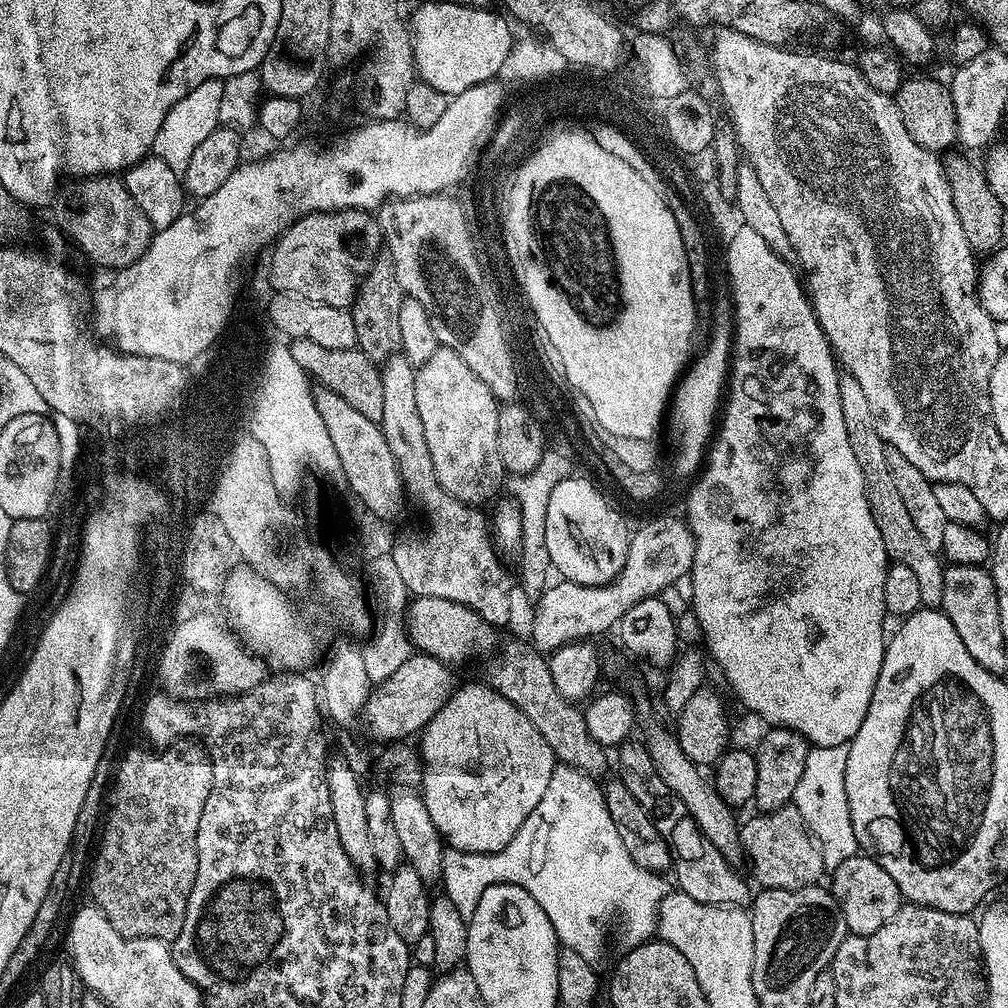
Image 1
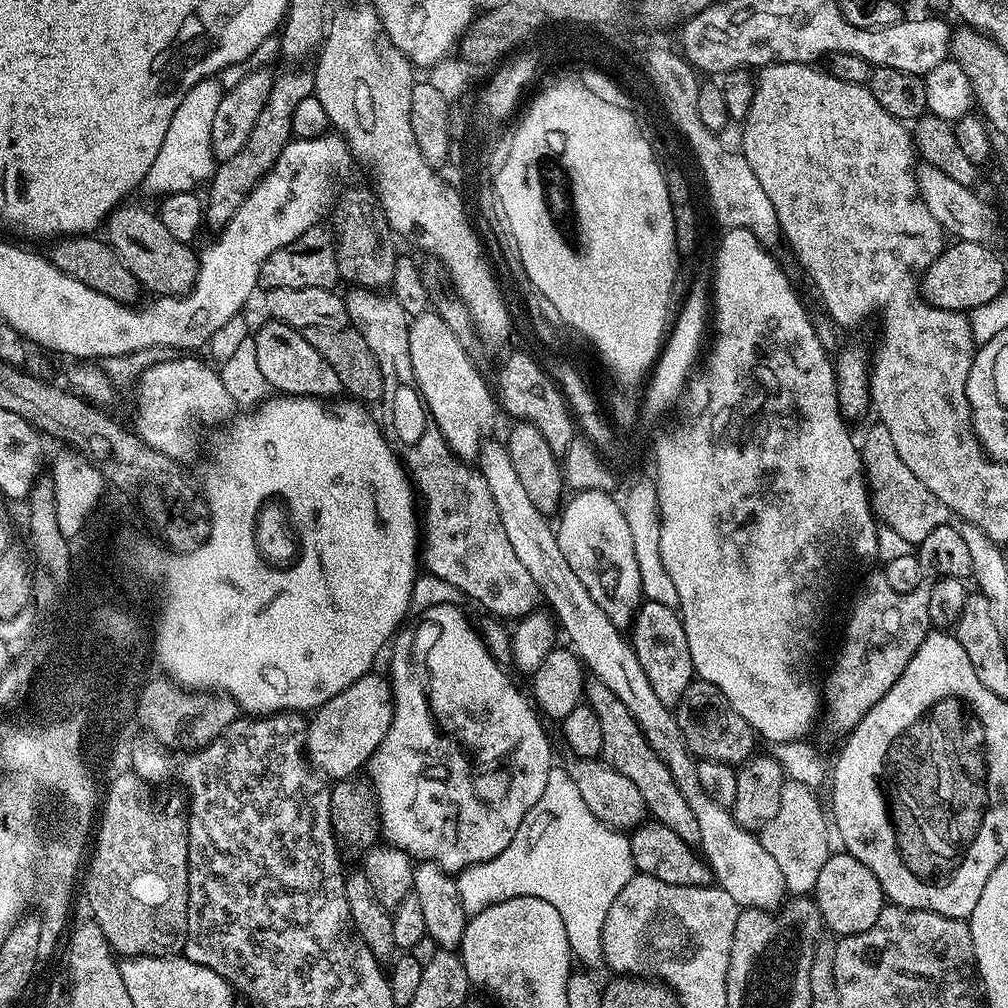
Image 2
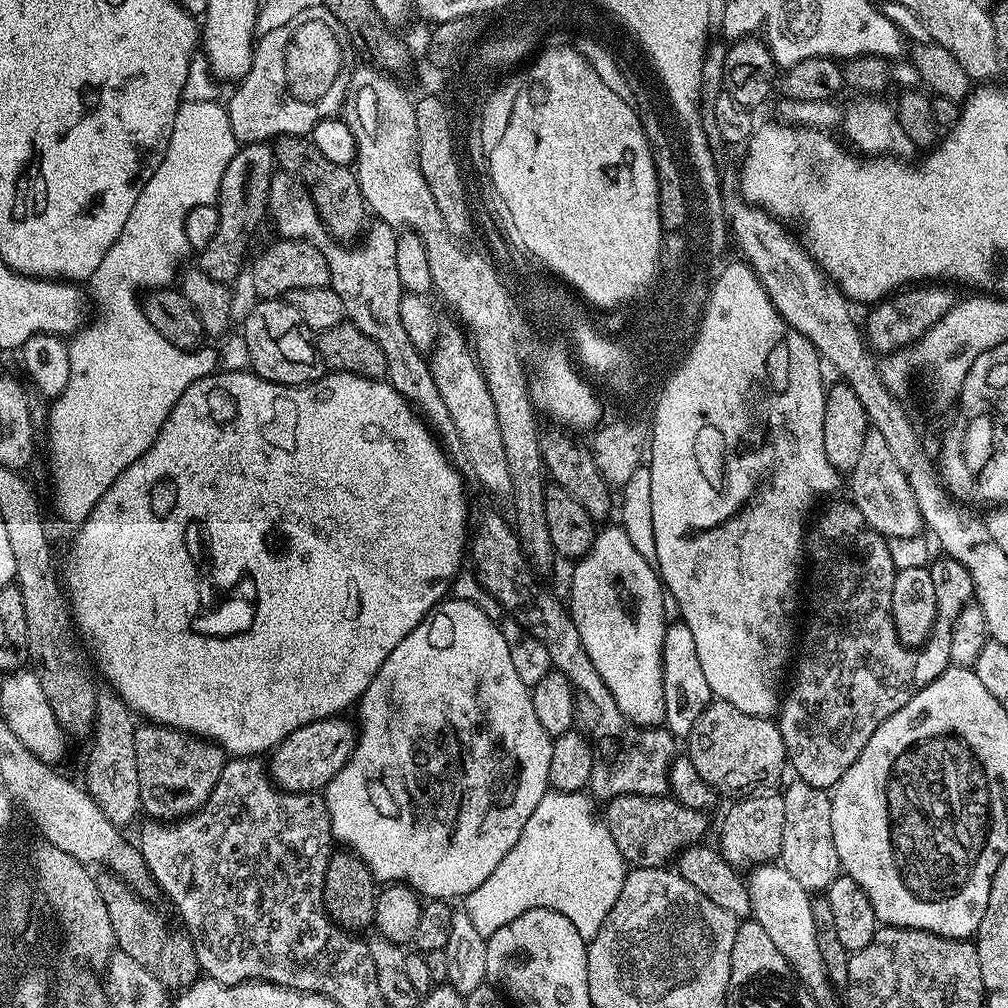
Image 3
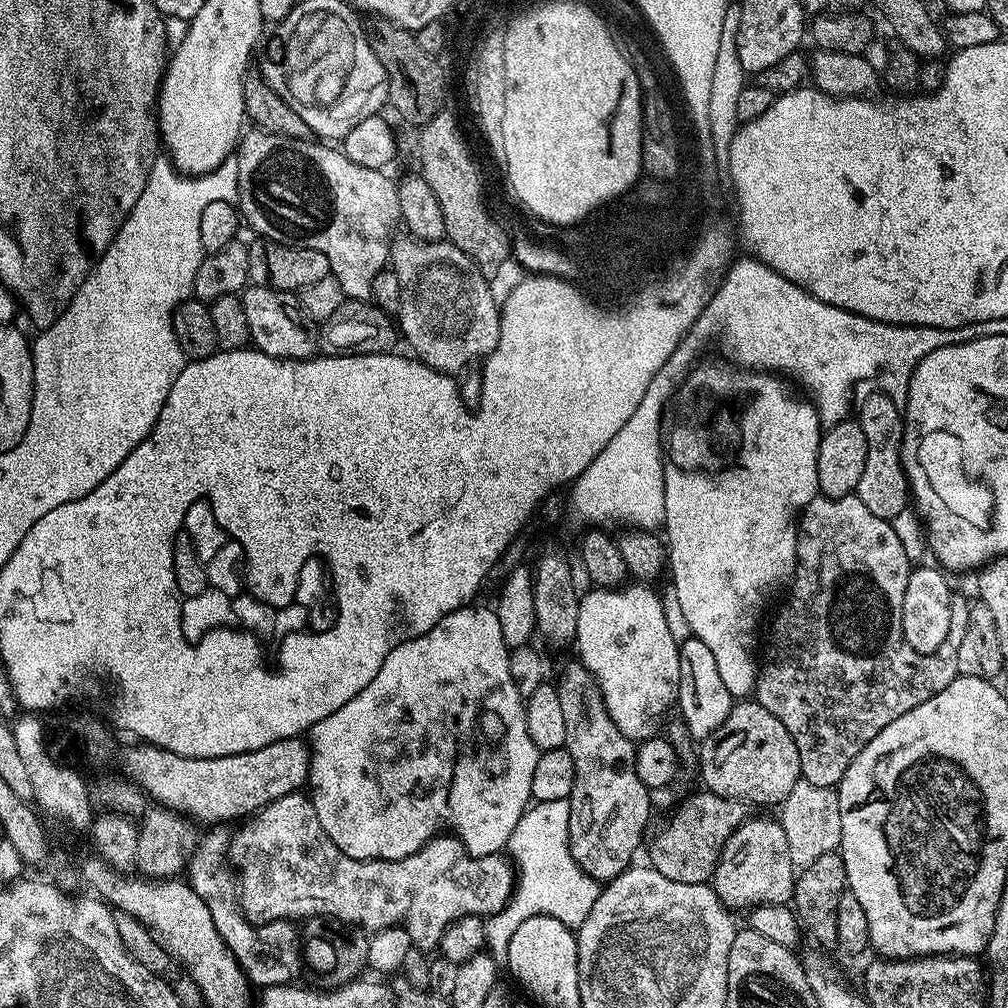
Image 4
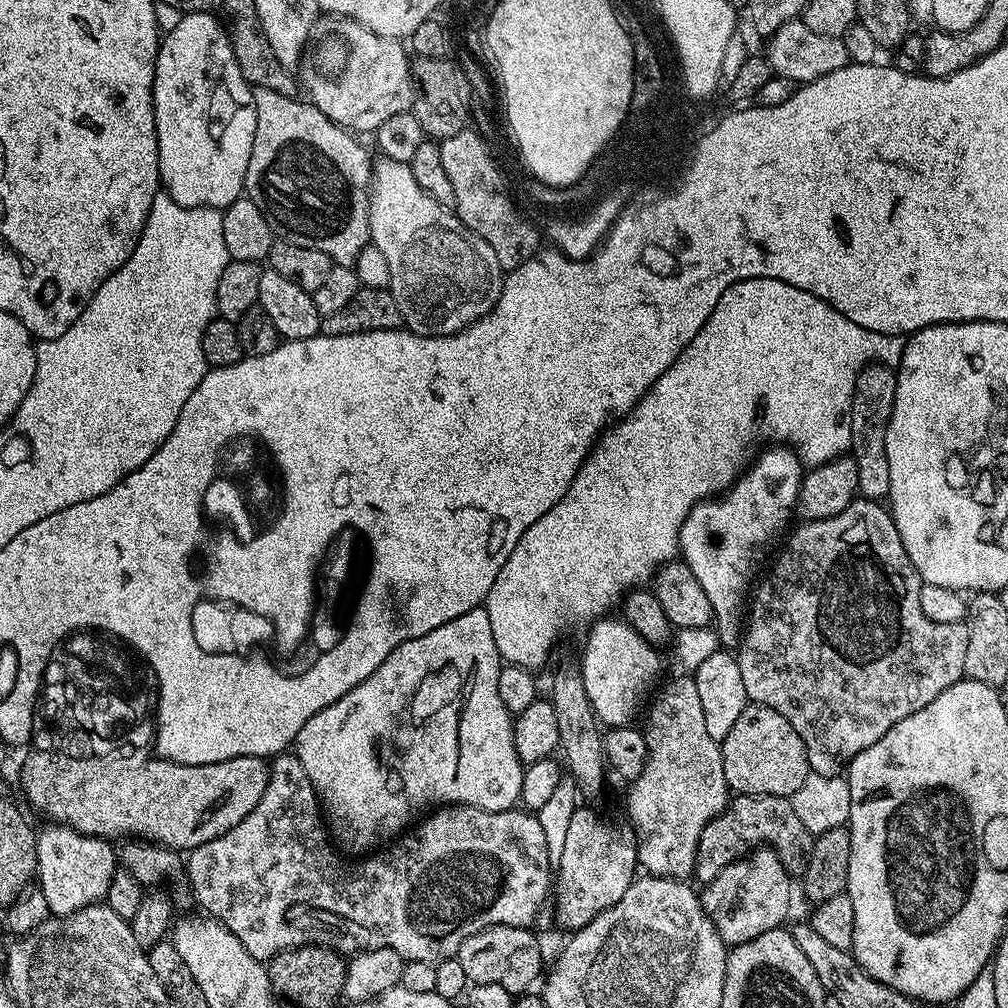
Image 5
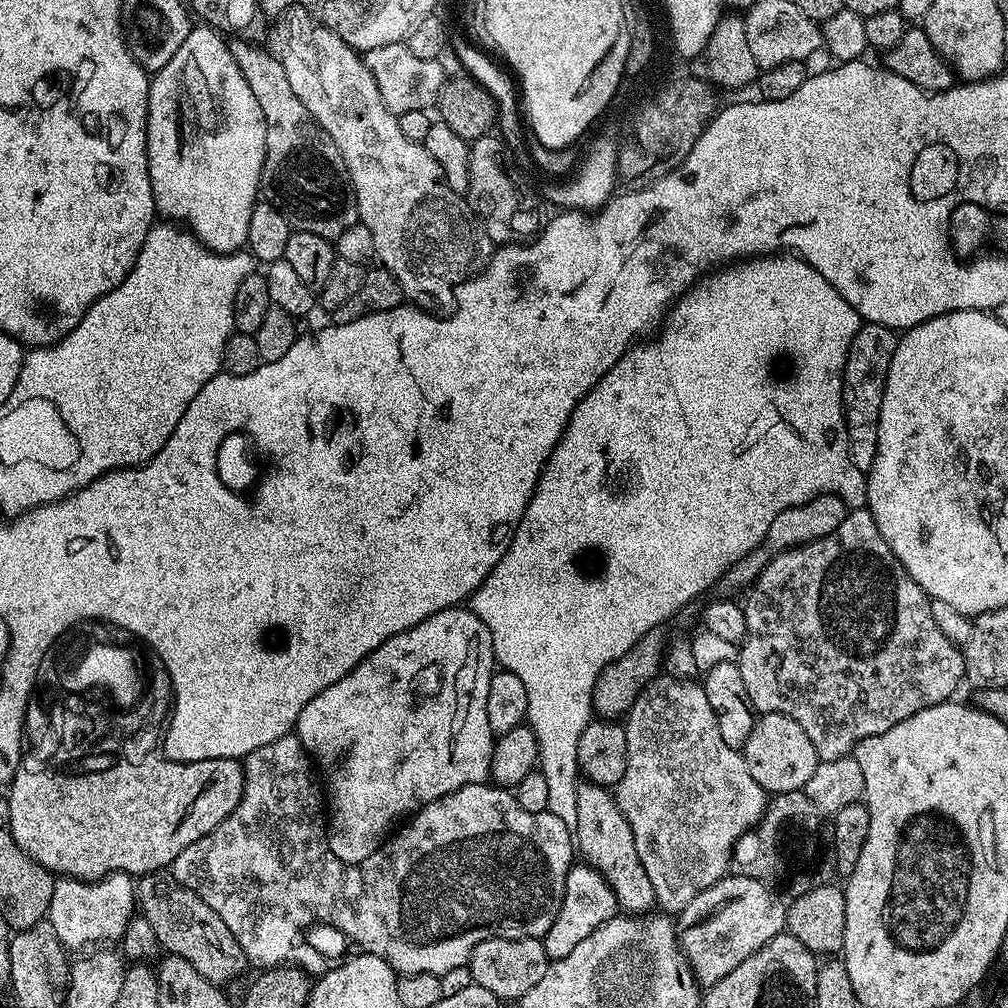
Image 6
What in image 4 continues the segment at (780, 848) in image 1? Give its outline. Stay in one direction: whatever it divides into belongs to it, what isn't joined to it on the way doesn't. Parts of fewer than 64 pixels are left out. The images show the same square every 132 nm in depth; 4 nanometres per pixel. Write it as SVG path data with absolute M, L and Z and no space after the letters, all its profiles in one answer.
M803 778L794 784L790 794L780 806L780 821L786 830L786 842L789 843L790 858L793 867L801 868L814 862L826 853L837 851L842 836L841 807L835 789L816 787Z

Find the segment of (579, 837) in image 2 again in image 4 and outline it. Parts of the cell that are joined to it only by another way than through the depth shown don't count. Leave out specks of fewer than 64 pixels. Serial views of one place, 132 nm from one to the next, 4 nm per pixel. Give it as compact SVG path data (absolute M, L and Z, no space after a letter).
M567 800L533 803L522 814L507 846L518 869L512 899L502 911L487 917L486 936L489 941L497 940L500 946L507 945L512 931L522 926L522 922L531 916L558 918L558 922L573 930L578 930L582 922L586 922L586 914L590 914L594 902L598 902L602 884L574 862L568 845L569 830L570 806Z

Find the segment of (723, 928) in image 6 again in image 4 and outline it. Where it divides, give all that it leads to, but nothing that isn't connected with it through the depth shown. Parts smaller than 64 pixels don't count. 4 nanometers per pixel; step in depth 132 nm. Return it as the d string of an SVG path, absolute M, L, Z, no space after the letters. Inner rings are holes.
M739 824L733 830L722 850L720 861L716 864L716 873L710 881L711 887L716 889L716 896L729 910L737 910L736 908L751 910L760 904L788 904L792 899L792 889L798 872L791 862L786 830L766 826L764 830L768 830L768 834L764 832L762 836L752 832L756 828L762 826L758 824L758 826L743 828ZM752 838L758 842L752 842ZM762 838L764 842L760 842Z

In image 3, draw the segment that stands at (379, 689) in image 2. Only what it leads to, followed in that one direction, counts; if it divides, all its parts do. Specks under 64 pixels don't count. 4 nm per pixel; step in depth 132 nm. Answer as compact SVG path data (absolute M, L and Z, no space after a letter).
M329 718L327 720L315 720L298 730L294 730L284 741L276 745L271 753L272 768L270 764L270 776L277 789L286 793L298 794L298 792L316 792L328 787L328 783L335 778L346 766L348 759L352 757L355 748L355 740L358 732L352 728L344 718Z

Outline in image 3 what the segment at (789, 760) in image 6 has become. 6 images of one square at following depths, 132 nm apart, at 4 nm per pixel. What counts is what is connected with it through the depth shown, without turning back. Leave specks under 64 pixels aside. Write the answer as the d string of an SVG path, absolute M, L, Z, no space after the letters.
M723 702L709 703L698 722L694 722L686 744L686 759L694 762L694 770L702 774L704 781L717 794L751 793L755 784L778 779L780 771L786 768L784 739L779 727L771 719L751 716Z

